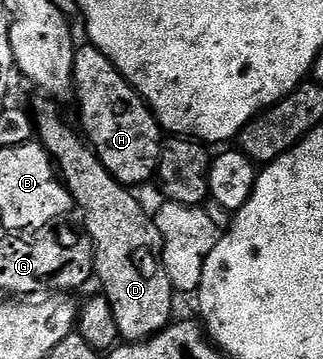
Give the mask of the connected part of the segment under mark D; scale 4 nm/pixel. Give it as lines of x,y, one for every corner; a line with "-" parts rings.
38,98
35,112
35,135
45,152
53,160
53,166
59,172
59,178
69,190
76,210
81,210
85,218
84,230
93,243
93,270
96,282
101,282
100,290
111,301
111,310
115,313
115,322
119,324
119,333
127,343
142,343
144,339
157,335
163,328
174,322
173,298
175,292
171,285
171,277
167,277
167,269
163,265
163,241
157,228
156,218
145,212
145,207
136,199
134,192
124,187
99,161
96,151
83,138
82,132
73,127
61,116
56,102
48,98

